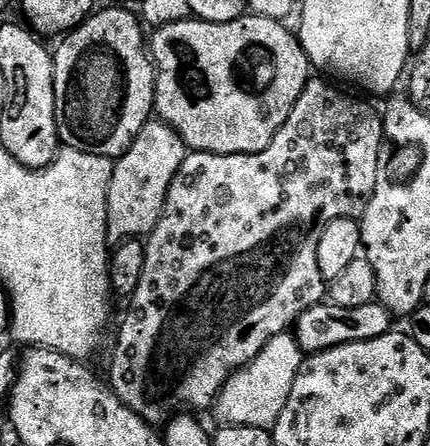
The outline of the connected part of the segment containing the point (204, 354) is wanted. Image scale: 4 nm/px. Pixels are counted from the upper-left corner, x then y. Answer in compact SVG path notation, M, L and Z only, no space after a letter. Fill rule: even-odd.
M325 78L309 79L307 86L303 90L303 94L299 98L299 102L295 102L295 106L291 110L287 122L277 131L275 138L267 146L267 150L256 152L255 154L235 154L234 156L190 151L185 157L183 166L179 166L179 174L175 174L175 178L171 182L171 190L167 190L167 202L163 206L163 214L159 218L155 230L150 232L144 241L145 261L143 262L143 274L139 277L139 286L135 290L135 294L128 297L127 304L129 304L129 309L126 310L125 321L122 322L121 329L117 332L117 345L113 348L113 365L109 368L109 376L107 375L107 380L112 387L113 393L118 396L131 411L135 414L139 414L141 420L146 420L149 424L154 426L164 426L182 410L197 410L193 408L212 409L217 403L217 395L223 390L223 386L230 380L234 372L238 372L241 368L247 367L259 354L259 350L263 350L263 346L267 346L267 342L271 338L275 338L281 332L289 332L290 329L296 325L298 318L304 314L308 308L313 308L316 304L322 303L322 301L326 299L327 281L323 278L323 274L319 270L319 258L317 257L319 254L319 238L323 234L323 230L331 222L335 222L339 218L357 220L365 213L367 206L371 202L371 198L375 194L375 178L379 174L379 154L381 153L382 144L385 143L385 121L382 113L380 111L376 112L371 105L364 104L363 101L356 100L355 97L348 96L347 93L340 92L337 88L332 88L328 82L330 83L330 81Z

